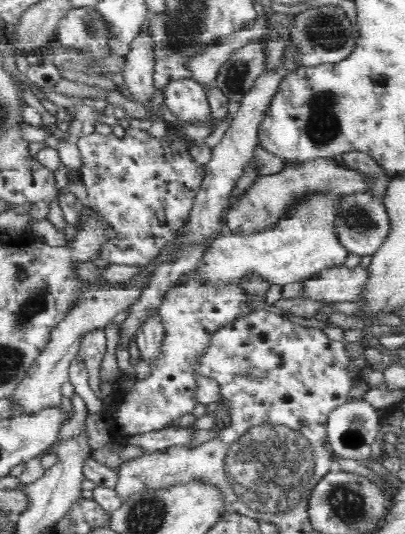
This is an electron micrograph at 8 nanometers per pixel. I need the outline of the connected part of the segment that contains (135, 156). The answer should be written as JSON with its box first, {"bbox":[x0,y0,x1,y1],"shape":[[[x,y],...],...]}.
{"bbox":[75,128,205,267],"shape":[[[125,128],[125,135],[118,138],[113,133],[105,134],[97,131],[75,139],[82,166],[78,178],[86,186],[88,206],[94,207],[102,219],[110,223],[110,242],[103,247],[102,259],[114,265],[148,267],[154,263],[161,251],[178,238],[178,230],[186,227],[190,220],[190,212],[194,208],[196,196],[202,190],[205,178],[204,165],[194,162],[189,157],[188,149],[192,141],[177,129],[170,128],[168,136],[154,138],[146,130]]]}

